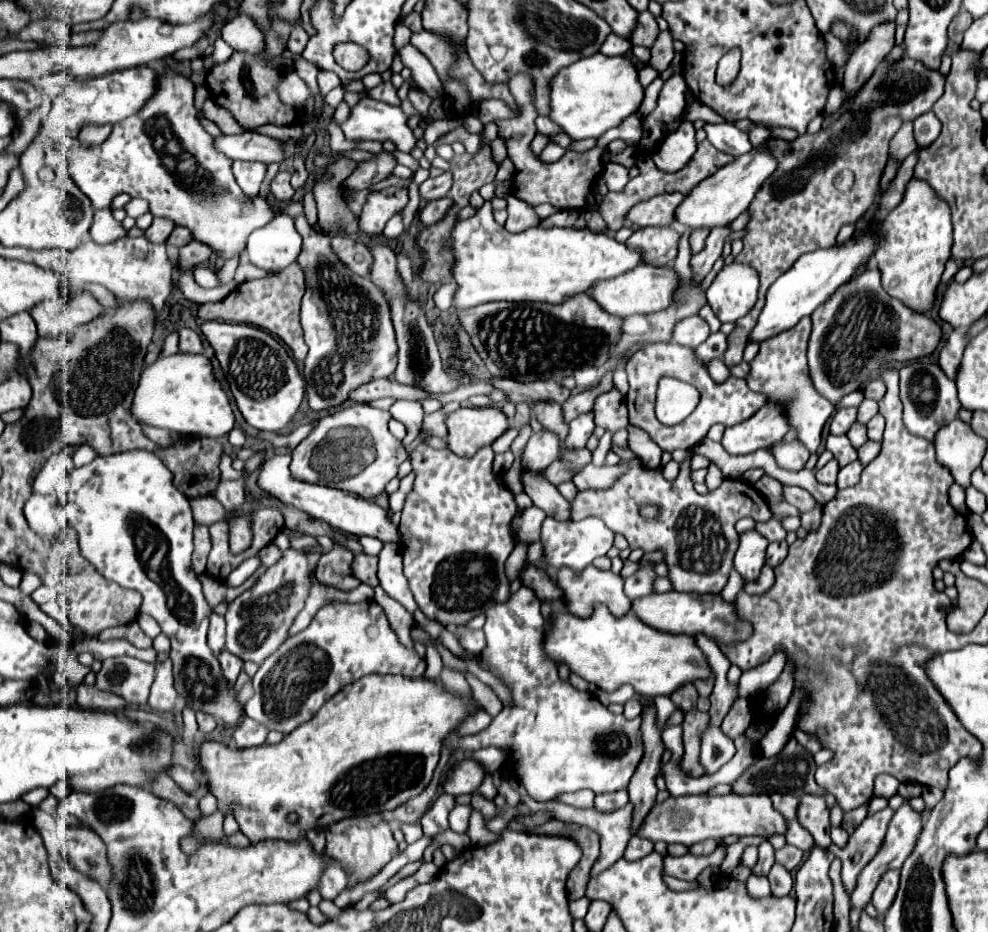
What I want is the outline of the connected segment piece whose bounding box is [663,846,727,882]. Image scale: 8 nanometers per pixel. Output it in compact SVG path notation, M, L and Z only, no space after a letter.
M717 846L717 850L709 856L695 856L695 854L685 854L685 856L665 856L665 872L669 876L675 876L679 880L697 880L697 876L705 870L705 868L711 868L711 866L721 866L723 860L725 860L725 846Z

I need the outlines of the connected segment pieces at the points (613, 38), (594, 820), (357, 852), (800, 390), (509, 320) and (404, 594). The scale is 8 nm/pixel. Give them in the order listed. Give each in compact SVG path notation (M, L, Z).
M609 34L605 44L601 46L601 52L605 56L625 56L629 50L631 50L631 42L617 34Z
M516 777L511 778L512 779L509 779L510 785L521 794L523 803L529 807L532 813L540 811L553 812L559 820L577 822L577 824L581 824L581 826L589 826L591 830L597 830L597 832L599 832L599 836L601 836L601 856L597 858L597 862L595 862L593 868L591 868L591 878L595 878L597 874L601 874L605 868L613 866L613 864L623 856L623 852L625 852L625 848L627 848L627 842L629 842L629 836L631 836L631 834L629 834L629 824L631 824L631 804L627 804L625 808L615 810L615 812L599 812L597 808L585 808L585 810L581 810L581 808L573 808L573 806L569 806L569 804L561 804L561 802L537 802L526 793L525 788L515 779Z
M381 814L343 818L343 820L335 822L333 826L329 826L325 836L327 836L327 846L325 846L327 856L337 860L341 864L341 868L345 868L351 874L349 886L355 884L353 878L363 880L363 878L377 874L397 854L397 842L393 838L389 824L383 820Z
M801 320L801 324L789 328L789 332L781 332L781 336L773 336L773 340L765 340L765 344L761 344L759 354L749 364L751 372L747 376L747 384L753 392L763 392L769 400L785 402L789 422L799 432L797 438L809 448L809 452L815 452L821 442L821 430L835 408L827 398L815 392L811 384L809 368L807 368L809 334L811 334L811 320Z
M589 294L577 296L577 300L569 300L569 304L545 304L545 302L487 302L487 304L481 304L481 306L473 306L473 308L467 308L467 310L459 310L459 320L461 320L461 324L467 328L475 350L479 352L479 356L481 356L483 362L487 364L487 370L489 370L493 376L497 376L497 378L511 378L511 380L519 380L519 382L535 382L535 380L549 380L549 378L561 380L561 378L571 376L575 370L579 370L579 368L583 368L583 366L593 366L593 362L597 360L599 350L603 348L603 344L607 344L607 346L615 344L615 342L619 340L619 334L621 334L621 318L605 312Z
M385 544L379 552L379 582L383 590L401 602L409 612L415 610L413 594L409 590L409 580L403 574L403 562L401 562L401 548L399 544Z

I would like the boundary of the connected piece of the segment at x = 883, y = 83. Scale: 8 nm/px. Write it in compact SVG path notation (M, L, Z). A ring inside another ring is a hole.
M905 56L903 64L889 68L889 72L881 72L879 66L859 96L843 102L843 106L823 122L817 134L803 134L795 140L773 140L773 152L777 152L781 164L765 182L765 188L757 192L757 200L749 206L749 234L743 238L745 246L735 258L735 262L749 264L761 276L759 300L745 318L737 320L737 326L731 332L733 344L729 344L729 352L723 360L727 368L743 362L745 336L749 334L749 328L757 324L767 288L785 274L799 256L833 246L841 226L855 224L869 210L879 192L879 176L885 168L889 140L899 130L901 122L913 120L933 108L943 96L943 84L939 72L929 72L921 62L913 62ZM843 170L855 174L849 192L839 192L833 184Z

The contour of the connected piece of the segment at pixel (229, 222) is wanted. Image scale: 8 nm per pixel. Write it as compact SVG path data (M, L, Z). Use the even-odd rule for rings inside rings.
M173 70L161 72L161 76L157 76L157 88L153 96L141 106L137 114L113 124L113 130L105 142L85 146L79 138L69 140L65 148L67 168L79 190L91 200L93 208L111 208L113 196L119 192L127 192L131 198L143 198L149 202L153 216L165 216L171 218L177 226L189 228L195 240L211 246L223 256L223 260L229 260L235 254L241 254L245 250L247 236L255 228L261 228L261 224L267 224L275 214L263 198L257 198L253 208L249 208L245 194L237 186L231 172L233 160L215 148L213 136L203 128L199 114L201 112L195 106L195 86L191 80Z

